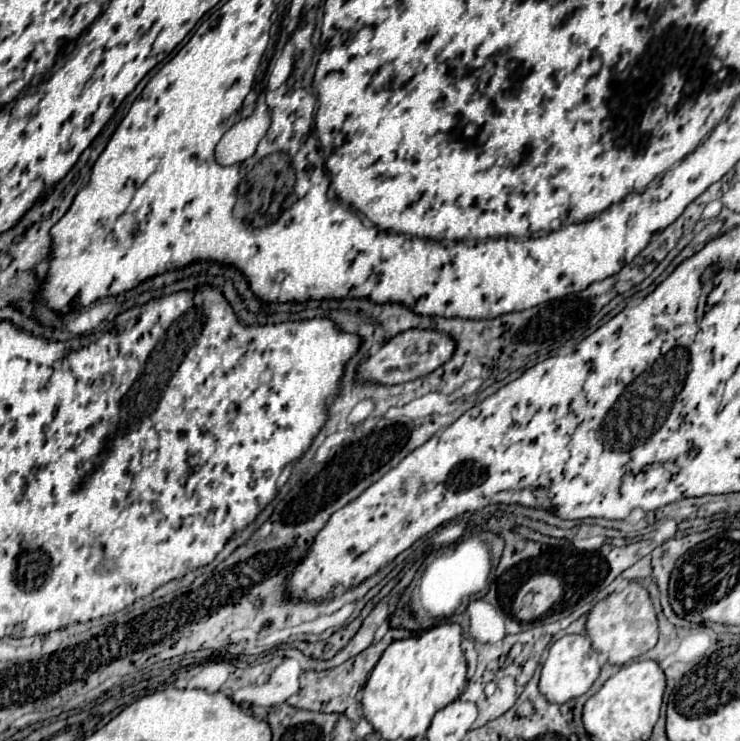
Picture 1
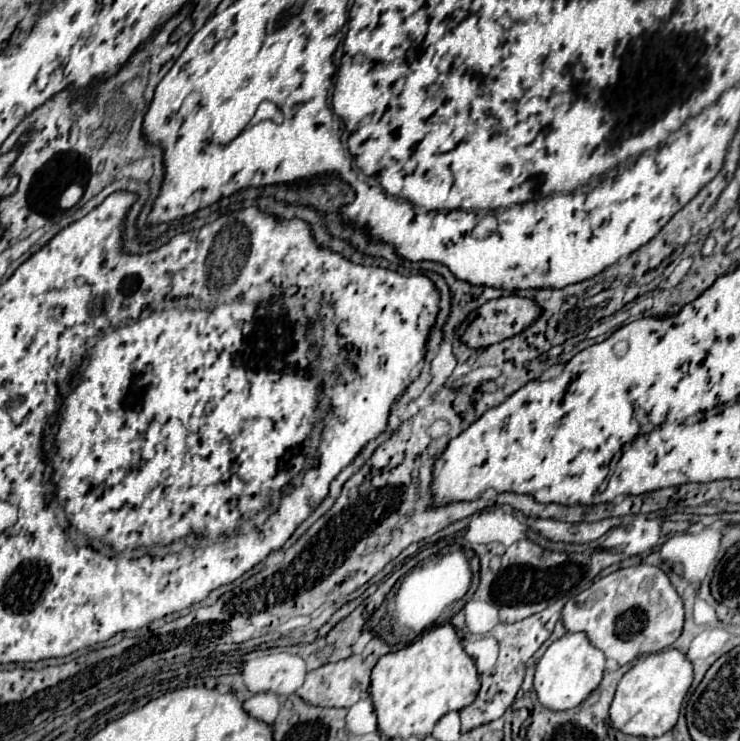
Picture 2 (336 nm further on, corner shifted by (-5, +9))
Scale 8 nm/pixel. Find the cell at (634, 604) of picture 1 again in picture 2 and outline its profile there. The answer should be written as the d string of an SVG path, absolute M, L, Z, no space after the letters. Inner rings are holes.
M637 564L633 568L621 568L613 574L595 580L587 590L571 598L563 606L561 622L569 632L585 632L589 642L595 648L599 648L609 662L617 666L625 666L639 656L661 652L663 648L671 646L679 638L683 630L683 602L677 590L673 588L669 576L661 568L649 564Z

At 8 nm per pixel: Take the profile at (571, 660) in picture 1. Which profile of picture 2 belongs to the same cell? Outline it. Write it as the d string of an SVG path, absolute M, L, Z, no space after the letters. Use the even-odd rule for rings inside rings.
M567 632L555 640L535 668L535 692L539 702L549 710L571 710L577 708L601 682L605 670L605 656L601 650L591 646L583 632Z

